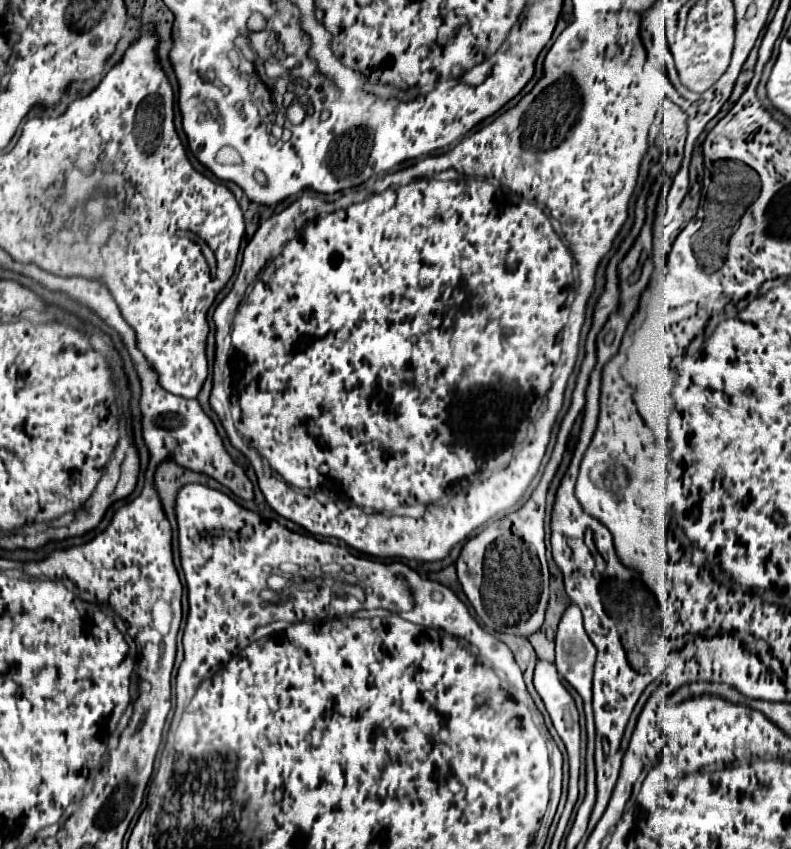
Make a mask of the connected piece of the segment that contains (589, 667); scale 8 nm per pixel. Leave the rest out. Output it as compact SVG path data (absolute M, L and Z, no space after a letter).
M570 604L558 624L558 634L556 634L556 668L560 672L562 678L566 678L574 690L582 696L584 700L584 712L586 712L586 726L592 732L592 670L594 670L594 662L596 662L596 648L584 626L582 626L582 612L576 604Z

